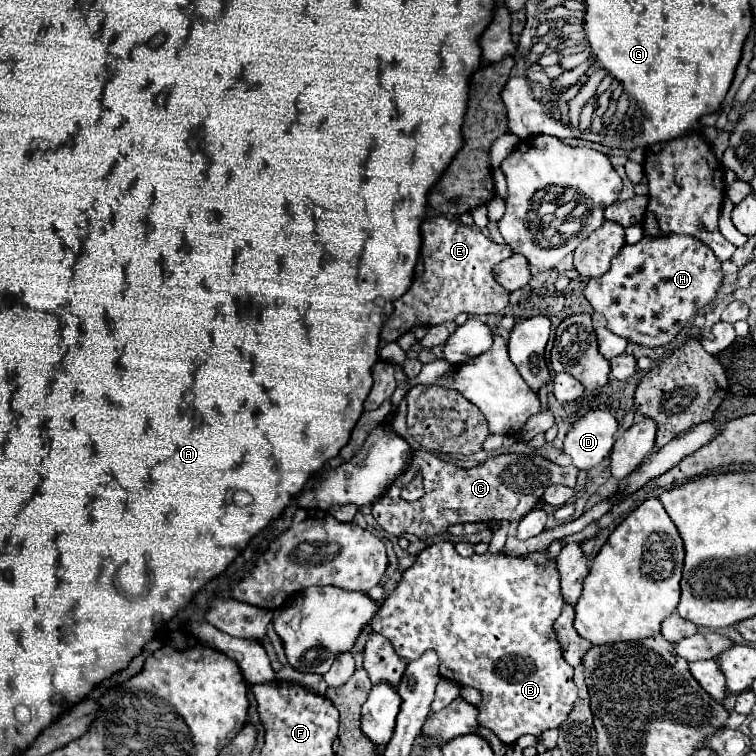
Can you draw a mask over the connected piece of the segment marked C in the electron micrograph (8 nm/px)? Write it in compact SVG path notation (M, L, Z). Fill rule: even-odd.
M413 450L411 452L411 460L409 466L403 474L399 474L389 488L371 504L371 516L375 518L375 522L389 534L393 536L403 536L403 534L415 534L417 538L429 538L441 532L447 532L447 526L451 524L459 524L459 522L471 522L471 524L481 524L481 522L501 522L501 520L521 520L543 496L543 492L549 486L555 484L563 484L569 488L575 488L577 482L577 474L579 470L575 466L557 466L555 462L539 456L539 454L499 454L499 456L491 456L485 462L481 462L475 468L457 468L455 464L449 464L441 458L437 458L431 452L423 452L423 450ZM421 470L423 472L423 482L425 482L425 496L419 498L417 502L405 502L399 498L401 488L415 476L415 472Z

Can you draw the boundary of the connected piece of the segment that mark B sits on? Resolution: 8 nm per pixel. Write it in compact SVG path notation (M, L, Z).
M439 540L419 552L413 566L403 572L397 588L383 600L381 610L371 618L369 626L373 632L385 636L397 656L407 662L421 658L427 650L437 652L441 678L477 688L481 692L481 702L475 706L479 710L479 726L489 728L501 742L511 746L523 734L541 736L543 730L557 728L577 700L573 668L563 660L553 632L553 622L561 610L563 598L557 568L547 558L547 552L519 558L487 552L463 558L457 554L453 542Z

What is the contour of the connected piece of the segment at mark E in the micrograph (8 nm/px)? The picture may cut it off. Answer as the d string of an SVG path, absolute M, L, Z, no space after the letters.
M435 216L435 218L427 218L421 224L421 260L423 260L423 274L417 276L411 284L411 288L393 302L395 310L389 316L389 320L385 322L383 330L381 330L381 340L383 342L395 342L401 334L417 328L417 326L437 326L437 324L445 324L455 320L457 314L465 312L469 316L481 316L481 314L499 314L507 304L509 304L509 292L501 290L501 286L497 286L497 282L493 280L493 266L505 258L509 258L513 252L509 250L509 246L505 244L495 244L491 242L485 234L481 234L481 230L463 226L455 220L449 220L445 216Z

